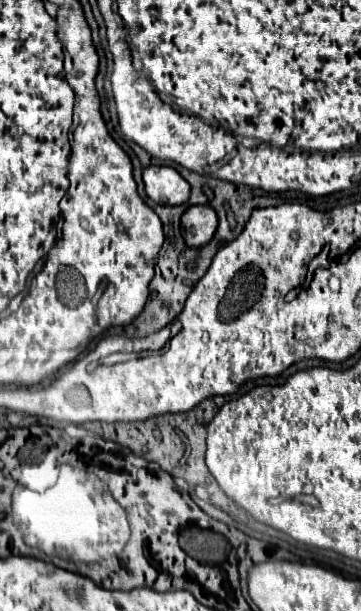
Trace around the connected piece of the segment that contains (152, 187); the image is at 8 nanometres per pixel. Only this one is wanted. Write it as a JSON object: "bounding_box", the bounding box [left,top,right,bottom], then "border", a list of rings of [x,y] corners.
{"bounding_box":[144,165,190,205],"border":[[[150,165],[144,169],[146,193],[160,205],[182,205],[190,197],[188,181],[170,165]]]}

